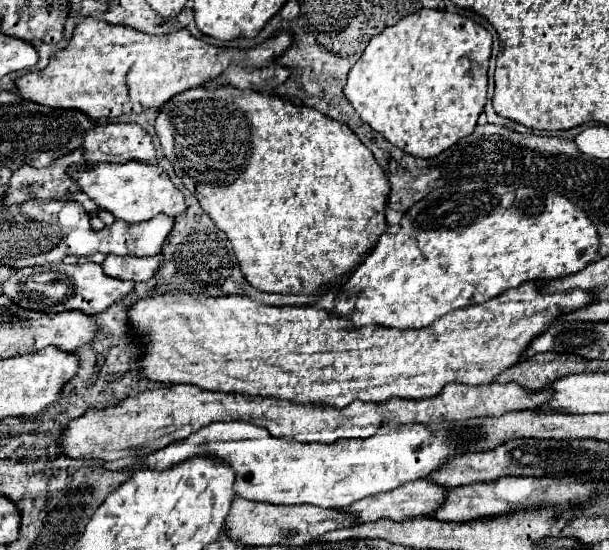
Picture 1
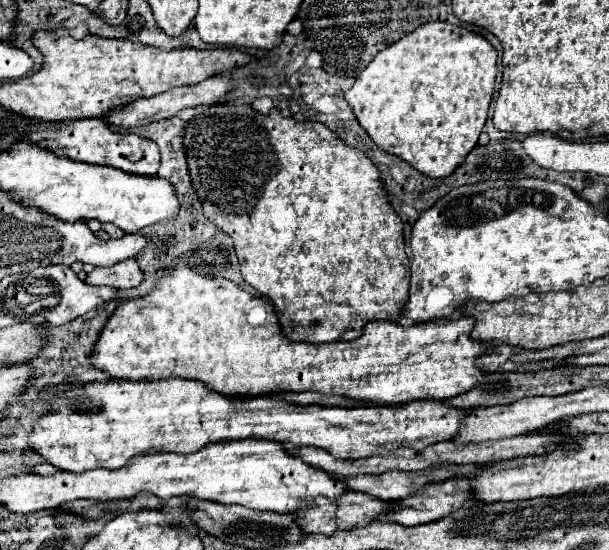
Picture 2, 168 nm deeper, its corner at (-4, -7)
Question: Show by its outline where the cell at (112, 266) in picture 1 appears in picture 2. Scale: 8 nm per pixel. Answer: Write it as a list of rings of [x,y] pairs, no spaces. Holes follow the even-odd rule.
[[[136,258],[116,262],[112,266],[94,268],[92,274],[86,276],[88,284],[94,286],[110,286],[110,288],[134,288],[144,280],[144,272],[138,268]]]

